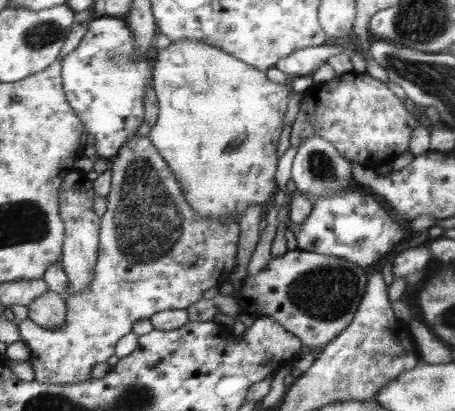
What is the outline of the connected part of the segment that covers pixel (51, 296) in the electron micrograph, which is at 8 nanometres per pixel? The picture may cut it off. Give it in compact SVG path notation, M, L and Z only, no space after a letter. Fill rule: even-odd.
M46 291L27 305L27 317L39 329L53 332L63 325L67 317L64 300L61 294Z

